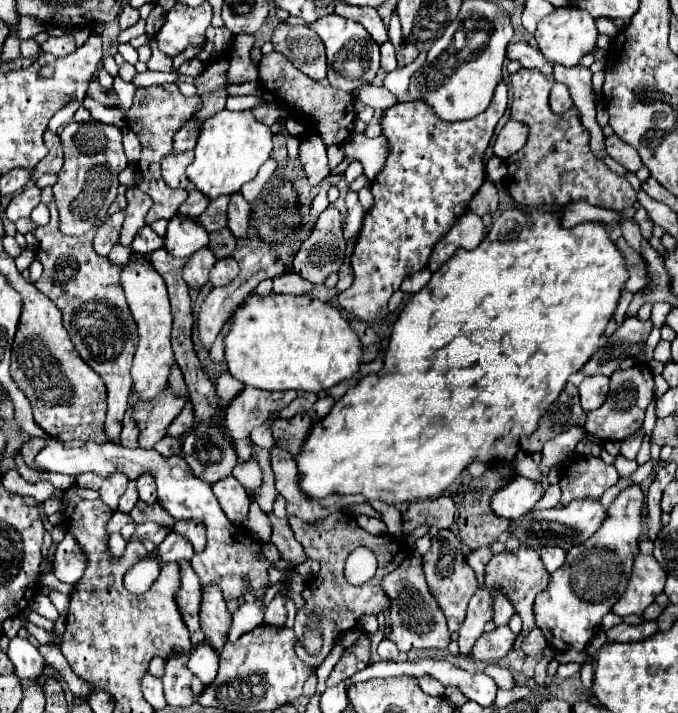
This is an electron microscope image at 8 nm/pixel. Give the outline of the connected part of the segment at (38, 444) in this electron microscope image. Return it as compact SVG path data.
M30 439L28 443L24 443L24 445L20 447L20 455L24 457L24 463L26 463L28 467L40 471L38 465L34 463L34 457L36 457L44 447L46 447L46 441L44 441L44 439Z

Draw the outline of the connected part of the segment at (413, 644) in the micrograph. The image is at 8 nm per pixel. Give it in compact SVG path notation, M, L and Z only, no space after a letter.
M414 551L396 571L392 571L390 575L386 575L382 579L382 585L388 593L388 597L392 599L392 605L390 605L392 631L388 637L398 645L400 651L432 649L432 647L446 649L450 643L450 631L446 627L446 617L428 591L420 559L422 559L420 553Z

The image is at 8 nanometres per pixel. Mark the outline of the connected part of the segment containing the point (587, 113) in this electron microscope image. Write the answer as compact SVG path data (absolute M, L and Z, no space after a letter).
M554 65L554 79L568 87L568 91L572 95L572 101L574 101L574 107L582 115L582 125L592 135L590 147L602 159L606 155L606 151L604 151L602 127L596 121L596 103L594 103L594 91L592 91L592 71L588 67L582 67L582 65L576 65L576 67Z

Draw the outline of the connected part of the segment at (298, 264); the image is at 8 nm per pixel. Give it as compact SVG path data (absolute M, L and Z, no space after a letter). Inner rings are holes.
M328 207L318 217L312 235L302 243L294 257L294 273L310 283L324 283L324 279L338 271L344 261L346 243L342 237L342 215Z

